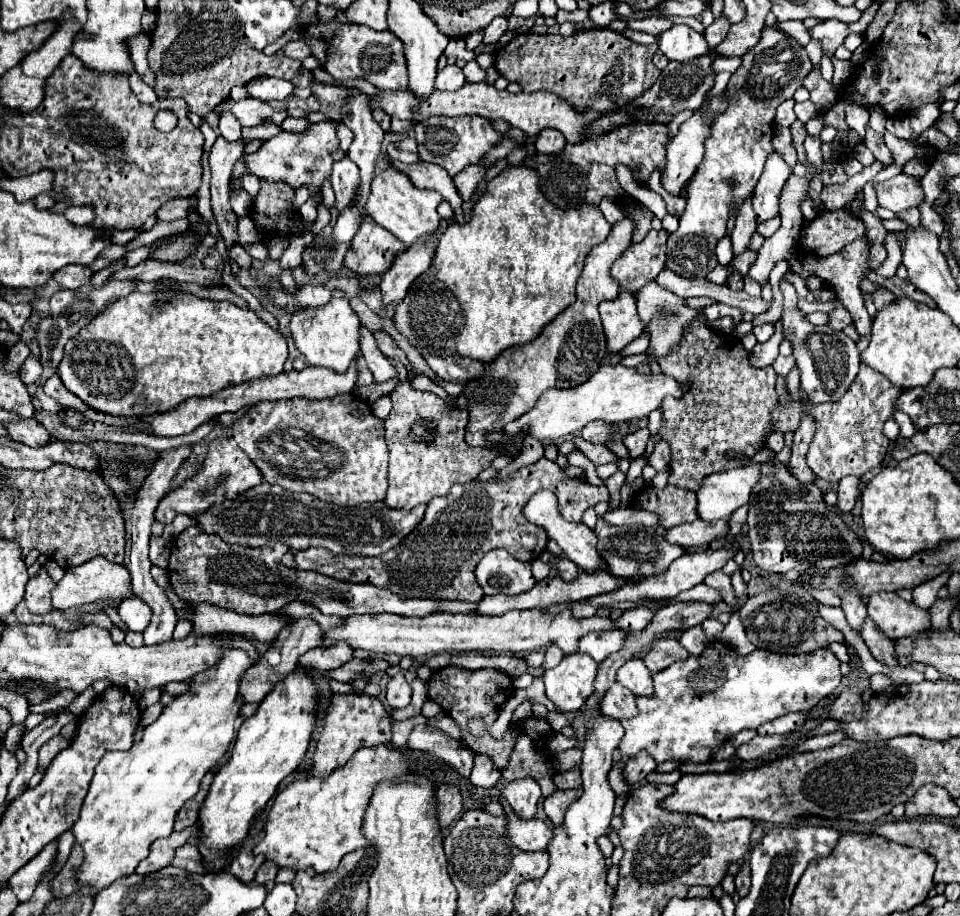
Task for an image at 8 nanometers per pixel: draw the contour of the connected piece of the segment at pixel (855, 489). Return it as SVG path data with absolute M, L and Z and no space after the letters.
M845 476L841 482L839 482L839 488L837 488L837 508L841 512L851 512L853 506L855 506L855 500L859 496L859 478L857 476Z

